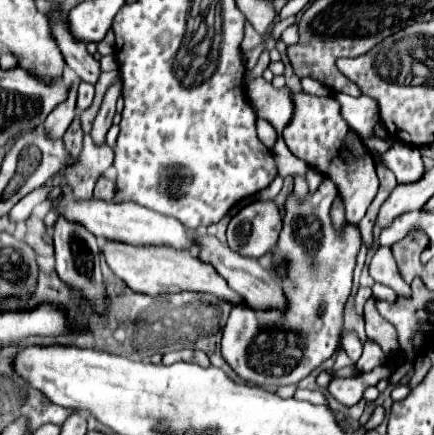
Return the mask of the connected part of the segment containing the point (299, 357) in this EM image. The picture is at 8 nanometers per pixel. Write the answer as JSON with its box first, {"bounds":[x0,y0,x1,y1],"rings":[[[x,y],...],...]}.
{"bounds":[221,178,361,386],"rings":[[[323,178],[315,192],[309,192],[305,198],[297,198],[293,192],[285,200],[285,216],[283,228],[279,234],[279,242],[275,254],[283,260],[283,278],[279,280],[287,298],[285,308],[269,308],[269,310],[253,310],[245,304],[233,306],[229,320],[223,328],[221,352],[227,364],[245,380],[257,386],[285,386],[299,384],[305,376],[309,376],[315,368],[319,368],[325,360],[329,360],[341,348],[341,332],[343,332],[343,310],[351,296],[353,286],[353,270],[355,260],[361,250],[361,232],[353,224],[343,224],[335,228],[331,222],[331,204],[337,196],[337,188],[329,178]]]}

